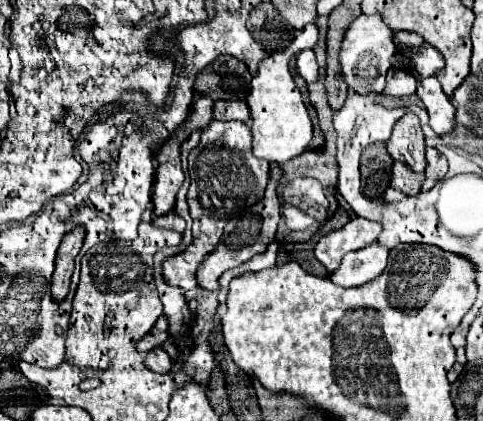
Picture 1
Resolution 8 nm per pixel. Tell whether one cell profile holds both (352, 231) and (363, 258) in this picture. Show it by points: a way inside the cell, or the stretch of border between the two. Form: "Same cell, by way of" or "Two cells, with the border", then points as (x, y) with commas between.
Two cells, with the border (330, 273), (338, 269), (344, 255), (377, 244)

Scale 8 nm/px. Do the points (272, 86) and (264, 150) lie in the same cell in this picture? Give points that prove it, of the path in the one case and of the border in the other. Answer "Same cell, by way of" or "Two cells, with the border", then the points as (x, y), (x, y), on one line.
Same cell, by way of (279, 118)

